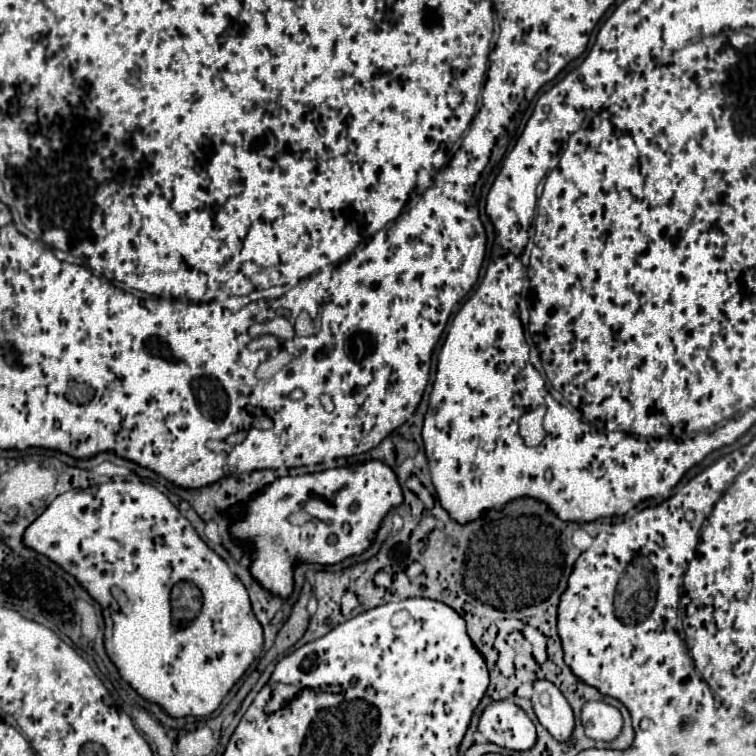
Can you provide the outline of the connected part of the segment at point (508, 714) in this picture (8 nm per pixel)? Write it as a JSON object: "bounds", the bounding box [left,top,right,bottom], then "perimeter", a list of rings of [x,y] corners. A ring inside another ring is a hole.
{"bounds":[478,699,536,751],"perimeter":[[[510,699],[492,701],[478,721],[478,733],[500,747],[526,751],[536,743],[536,727],[528,715]]]}

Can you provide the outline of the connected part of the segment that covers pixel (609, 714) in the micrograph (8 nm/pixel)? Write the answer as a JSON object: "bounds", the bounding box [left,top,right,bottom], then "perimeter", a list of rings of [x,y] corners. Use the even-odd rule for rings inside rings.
{"bounds":[580,701,622,741],"perimeter":[[[588,701],[580,713],[584,731],[594,741],[612,741],[622,729],[622,715],[616,707],[600,701]]]}

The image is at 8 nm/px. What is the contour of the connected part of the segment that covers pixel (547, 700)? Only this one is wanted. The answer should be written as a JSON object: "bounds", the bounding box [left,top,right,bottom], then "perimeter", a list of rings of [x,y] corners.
{"bounds":[530,679,574,741],"perimeter":[[[536,679],[530,699],[538,721],[550,731],[554,739],[566,741],[574,729],[574,713],[562,691],[546,679]]]}

